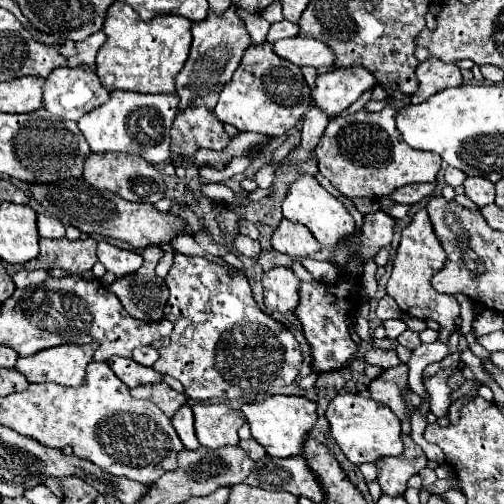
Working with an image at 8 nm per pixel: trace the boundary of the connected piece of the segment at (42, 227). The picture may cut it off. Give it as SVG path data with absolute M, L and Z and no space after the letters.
M38 215L38 231L40 237L48 237L48 239L60 239L64 237L64 225L48 215Z

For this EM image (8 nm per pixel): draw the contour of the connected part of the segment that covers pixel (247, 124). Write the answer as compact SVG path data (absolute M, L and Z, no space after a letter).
M270 43L248 47L240 67L234 71L230 83L220 91L220 99L214 107L214 115L222 123L234 125L238 131L256 131L266 135L286 135L298 125L306 107L310 105L310 87L302 77L300 67L278 59L272 53Z

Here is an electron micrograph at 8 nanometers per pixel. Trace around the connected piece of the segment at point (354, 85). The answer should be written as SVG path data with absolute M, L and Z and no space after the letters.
M350 67L350 69L334 69L330 73L324 73L316 79L316 85L312 89L312 99L318 109L322 109L328 117L336 117L342 111L346 111L360 95L374 87L376 79L370 77L370 73L362 67Z

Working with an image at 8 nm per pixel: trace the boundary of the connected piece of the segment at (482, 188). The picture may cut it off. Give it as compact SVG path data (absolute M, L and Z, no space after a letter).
M466 177L464 189L478 207L494 203L494 183L484 177Z

